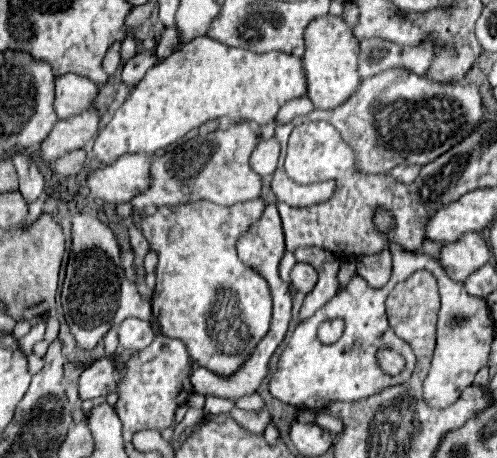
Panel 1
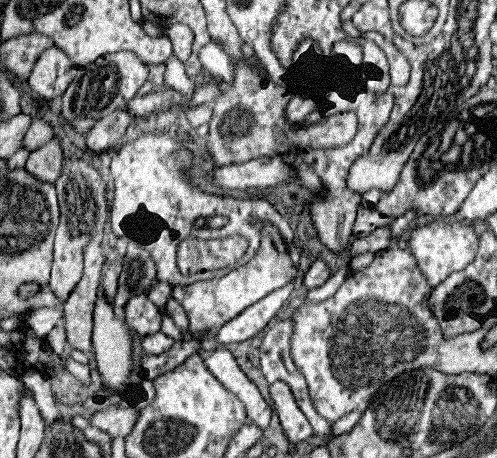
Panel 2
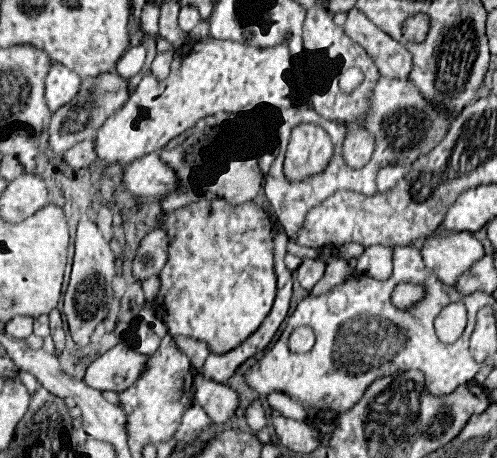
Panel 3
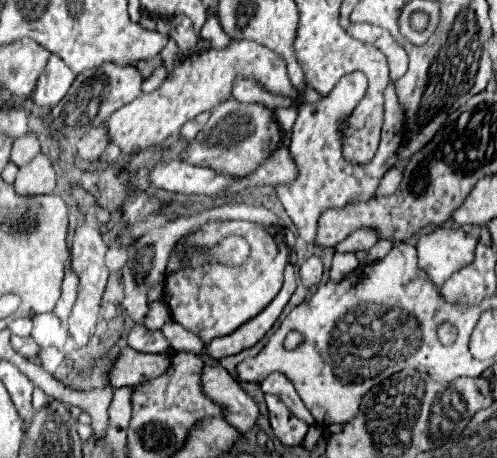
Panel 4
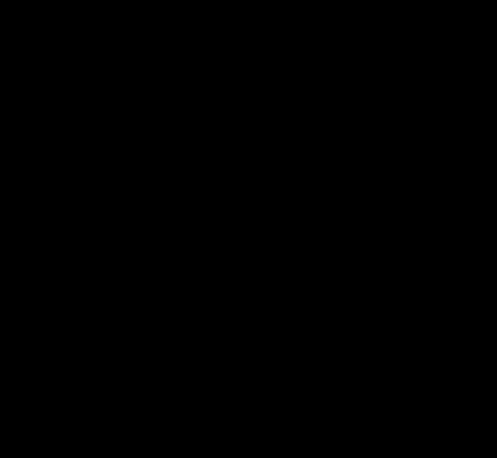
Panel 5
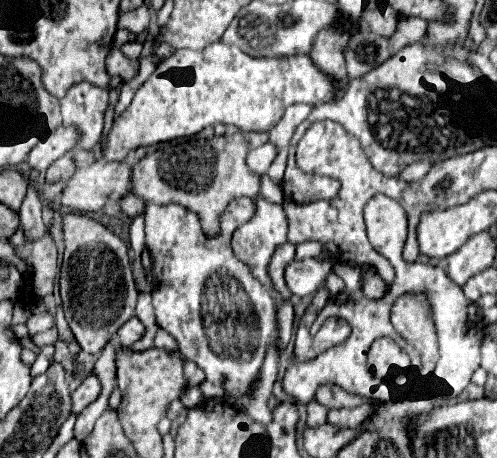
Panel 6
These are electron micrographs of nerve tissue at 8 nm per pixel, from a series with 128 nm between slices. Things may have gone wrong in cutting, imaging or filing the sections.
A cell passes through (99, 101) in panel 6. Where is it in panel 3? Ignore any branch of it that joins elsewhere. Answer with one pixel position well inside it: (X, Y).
(62, 85)

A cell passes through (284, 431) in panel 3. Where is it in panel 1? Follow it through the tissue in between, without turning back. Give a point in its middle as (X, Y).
(310, 441)

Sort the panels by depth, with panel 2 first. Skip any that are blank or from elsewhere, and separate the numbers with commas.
2, 4, 3, 1, 6

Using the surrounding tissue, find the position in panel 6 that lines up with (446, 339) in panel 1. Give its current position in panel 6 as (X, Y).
(446, 339)

